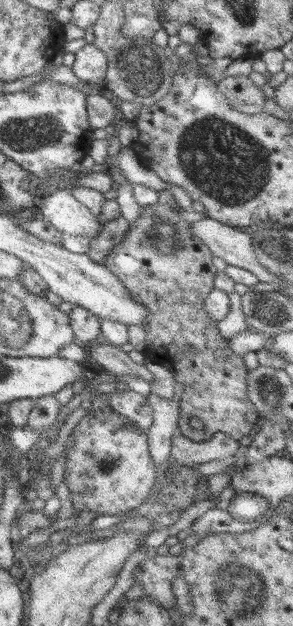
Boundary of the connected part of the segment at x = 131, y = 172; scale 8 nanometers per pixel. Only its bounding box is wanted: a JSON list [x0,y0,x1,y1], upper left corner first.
[109,147,167,192]

